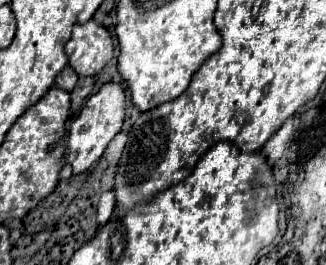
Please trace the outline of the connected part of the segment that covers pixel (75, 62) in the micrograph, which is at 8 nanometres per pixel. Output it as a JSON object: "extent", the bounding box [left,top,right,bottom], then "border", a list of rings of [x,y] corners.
{"extent":[65,20,113,76],"border":[[[89,20],[75,24],[69,42],[65,44],[69,66],[79,76],[95,76],[113,58],[113,40],[105,26]]]}

